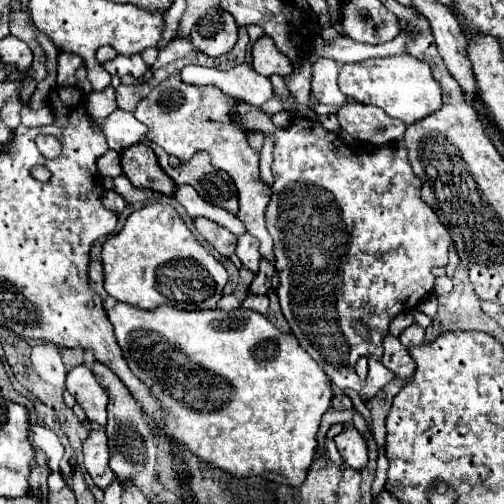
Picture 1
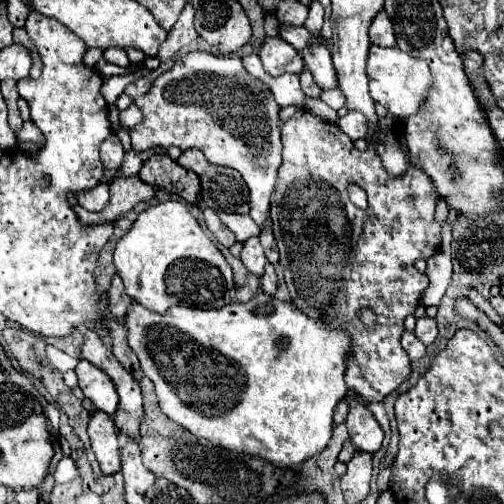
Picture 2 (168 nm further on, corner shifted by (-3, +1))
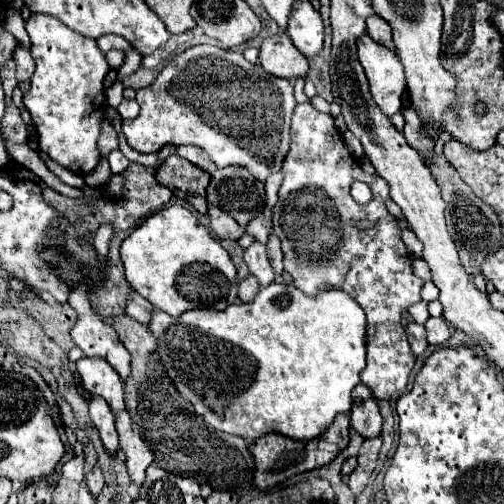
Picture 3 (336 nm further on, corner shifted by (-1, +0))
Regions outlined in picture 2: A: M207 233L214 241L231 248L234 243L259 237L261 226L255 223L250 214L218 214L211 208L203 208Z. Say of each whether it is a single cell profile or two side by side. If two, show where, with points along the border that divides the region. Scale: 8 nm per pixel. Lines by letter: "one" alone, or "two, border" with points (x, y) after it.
A: two, border (220, 214), (219, 217), (234, 234), (236, 241)

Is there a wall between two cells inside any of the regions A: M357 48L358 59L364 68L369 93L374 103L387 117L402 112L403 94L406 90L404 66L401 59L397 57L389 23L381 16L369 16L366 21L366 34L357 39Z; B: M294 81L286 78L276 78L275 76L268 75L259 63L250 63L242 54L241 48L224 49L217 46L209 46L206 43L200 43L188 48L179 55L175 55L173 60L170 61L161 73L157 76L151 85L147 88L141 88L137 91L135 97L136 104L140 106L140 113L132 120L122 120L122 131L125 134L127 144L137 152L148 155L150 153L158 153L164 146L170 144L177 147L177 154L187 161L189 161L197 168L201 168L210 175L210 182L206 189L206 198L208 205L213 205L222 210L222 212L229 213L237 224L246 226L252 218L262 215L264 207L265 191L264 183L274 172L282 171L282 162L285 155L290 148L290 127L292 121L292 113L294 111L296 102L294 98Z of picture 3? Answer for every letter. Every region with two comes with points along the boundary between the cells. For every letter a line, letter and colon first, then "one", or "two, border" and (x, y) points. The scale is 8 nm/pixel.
A: two, border (366, 32), (378, 43), (395, 51)
B: two, border (177, 147), (186, 144), (199, 147), (218, 167), (241, 165), (258, 182), (263, 183)

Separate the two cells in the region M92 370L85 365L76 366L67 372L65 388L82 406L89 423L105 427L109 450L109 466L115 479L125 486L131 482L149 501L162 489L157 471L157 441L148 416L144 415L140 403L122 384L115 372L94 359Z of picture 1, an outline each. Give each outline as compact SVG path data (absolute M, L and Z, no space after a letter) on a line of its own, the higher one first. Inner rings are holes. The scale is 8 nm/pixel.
M94 359L92 372L100 386L108 395L107 423L105 433L109 450L109 466L115 479L125 486L131 482L139 492L144 493L149 501L156 497L158 490L162 489L157 471L157 441L153 434L153 426L148 416L144 415L140 403L130 393L130 390L122 384L115 372L107 368L101 362Z
M82 365L69 370L65 379L65 388L75 398L77 404L82 406L88 424L94 422L100 424L100 427L105 427L108 395L90 368Z

